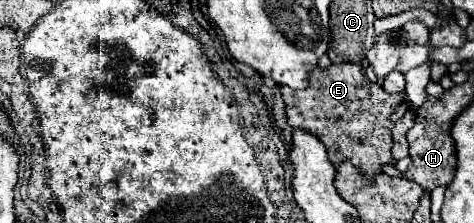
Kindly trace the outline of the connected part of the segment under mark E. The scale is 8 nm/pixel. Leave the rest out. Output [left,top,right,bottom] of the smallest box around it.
[281,62,411,182]

